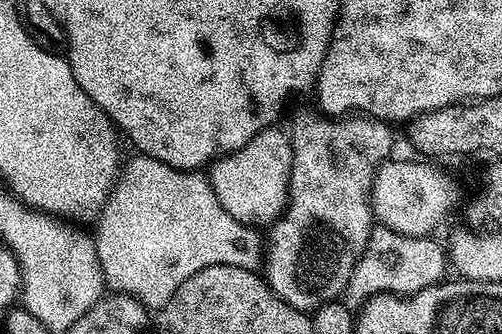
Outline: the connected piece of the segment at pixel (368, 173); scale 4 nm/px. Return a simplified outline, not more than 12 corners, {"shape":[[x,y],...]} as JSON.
{"shape":[[303,109],[265,280],[336,300],[373,228],[392,126]]}

